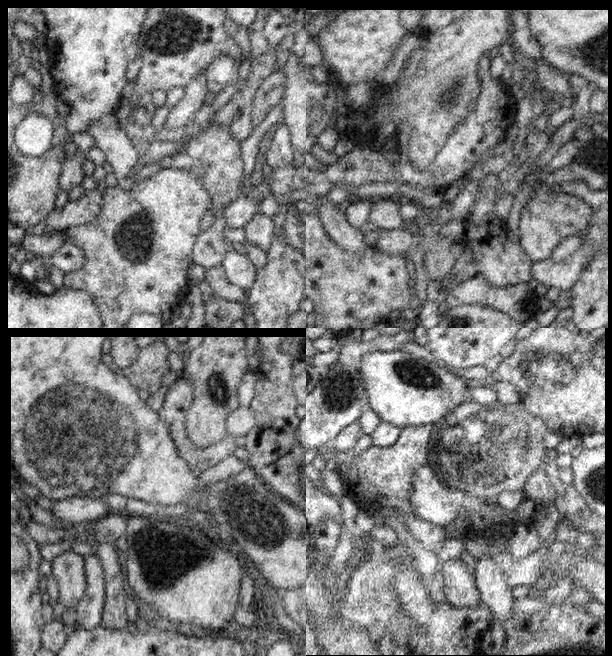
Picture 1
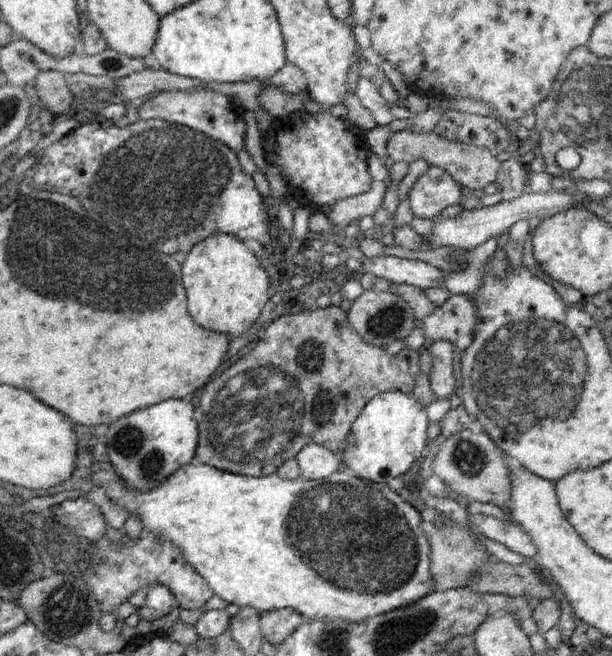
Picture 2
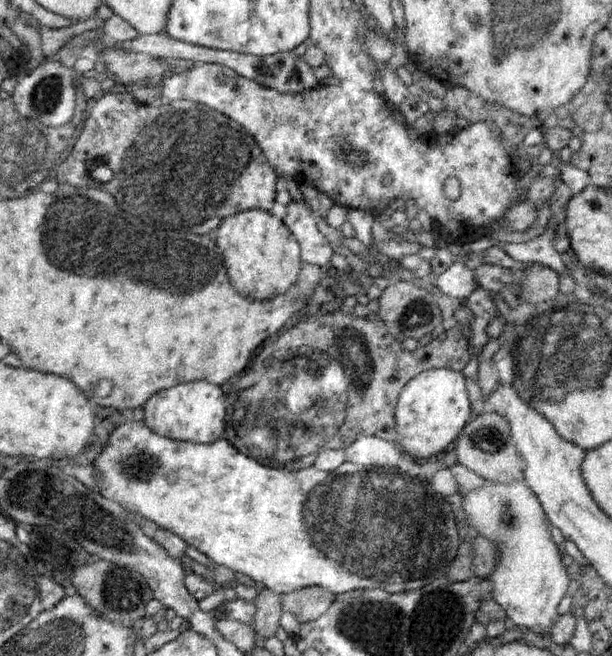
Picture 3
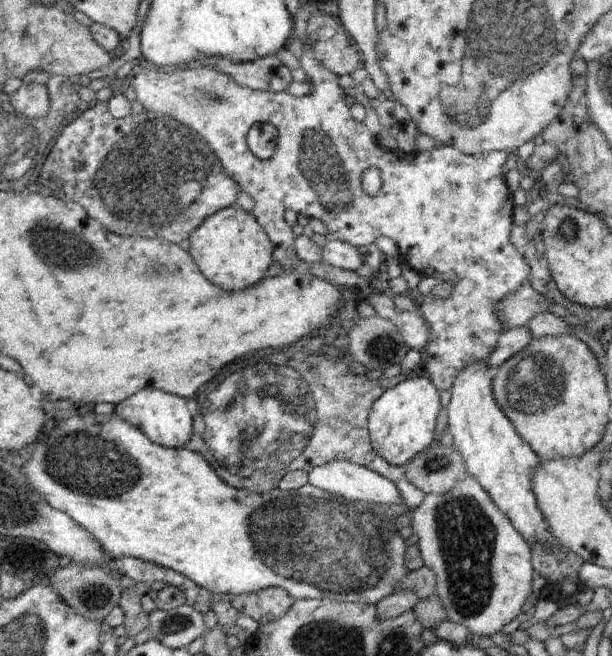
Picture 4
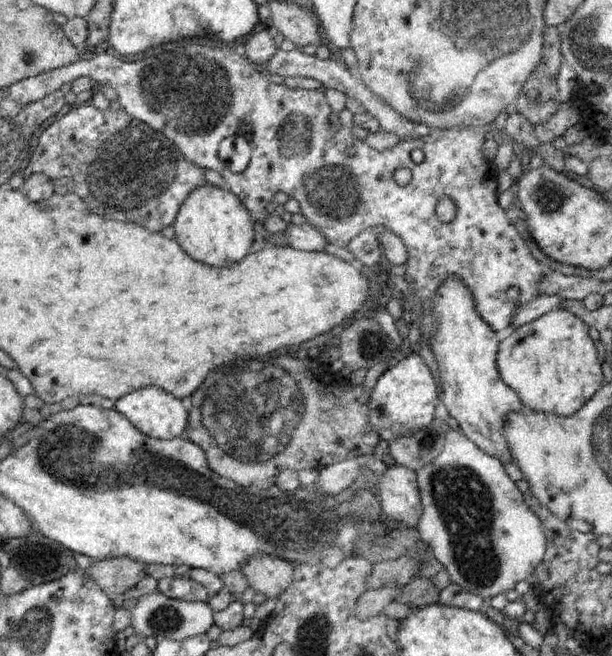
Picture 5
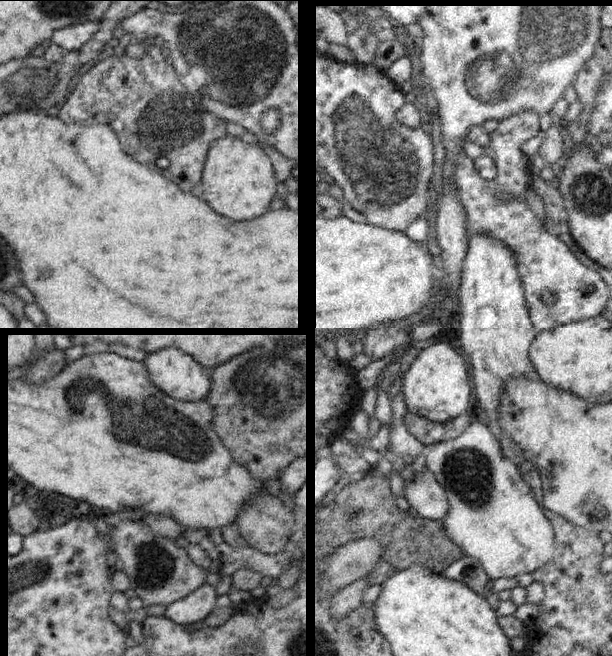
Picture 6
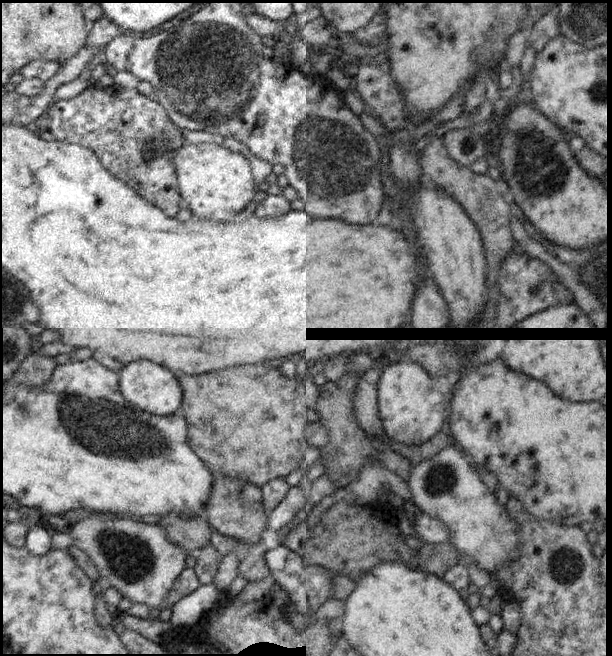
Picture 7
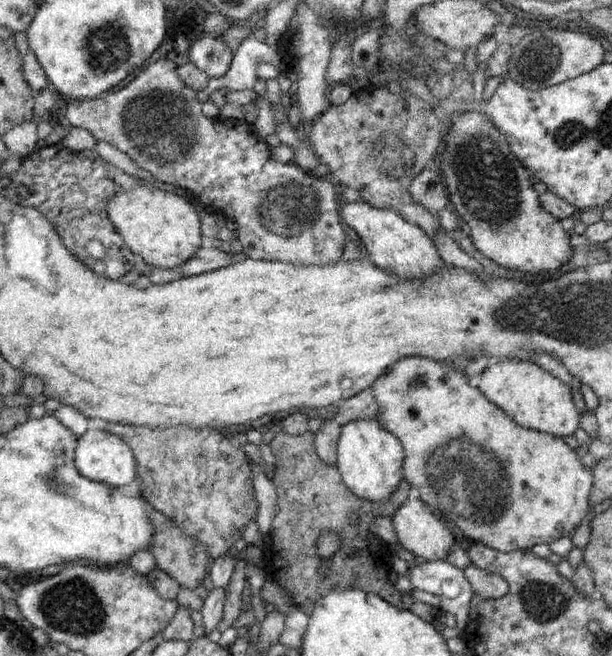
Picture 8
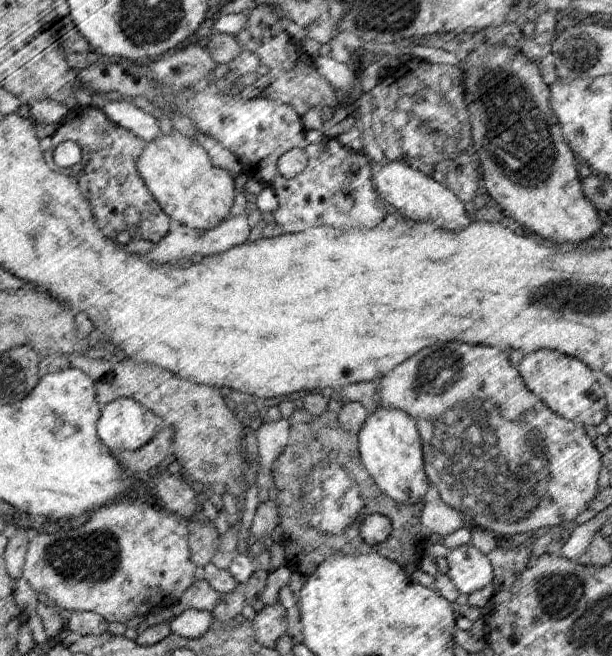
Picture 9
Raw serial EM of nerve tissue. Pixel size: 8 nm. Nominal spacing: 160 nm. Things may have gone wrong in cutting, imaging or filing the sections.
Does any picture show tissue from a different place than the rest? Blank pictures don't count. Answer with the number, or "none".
1

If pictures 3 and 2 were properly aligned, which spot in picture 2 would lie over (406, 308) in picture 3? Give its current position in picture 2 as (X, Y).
(368, 326)

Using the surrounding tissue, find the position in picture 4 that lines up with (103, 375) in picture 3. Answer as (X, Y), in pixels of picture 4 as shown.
(75, 381)

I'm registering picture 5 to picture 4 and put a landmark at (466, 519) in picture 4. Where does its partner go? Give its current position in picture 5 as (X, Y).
(471, 497)

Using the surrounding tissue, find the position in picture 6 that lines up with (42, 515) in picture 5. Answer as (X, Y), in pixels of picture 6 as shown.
(61, 465)

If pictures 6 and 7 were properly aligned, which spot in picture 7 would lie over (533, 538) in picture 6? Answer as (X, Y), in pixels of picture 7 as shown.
(516, 546)

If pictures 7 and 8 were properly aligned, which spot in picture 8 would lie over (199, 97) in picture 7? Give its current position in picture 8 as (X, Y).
(152, 154)

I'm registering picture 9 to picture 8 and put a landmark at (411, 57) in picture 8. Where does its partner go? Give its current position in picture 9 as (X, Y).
(460, 38)

